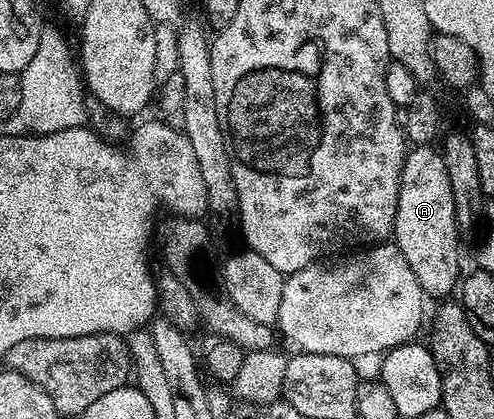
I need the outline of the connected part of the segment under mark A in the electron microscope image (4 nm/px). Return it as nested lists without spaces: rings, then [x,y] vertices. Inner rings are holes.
[[[414,146],[406,153],[406,161],[404,162],[404,170],[402,171],[402,177],[400,178],[400,198],[398,199],[398,205],[396,206],[396,222],[394,223],[394,235],[392,237],[393,243],[398,245],[400,254],[404,254],[405,260],[408,262],[408,266],[412,270],[412,274],[416,274],[416,282],[420,282],[423,293],[427,297],[430,296],[442,296],[438,298],[446,298],[450,291],[457,289],[460,284],[460,277],[463,275],[464,267],[462,268],[462,260],[458,257],[458,239],[460,239],[460,233],[458,231],[458,223],[456,222],[456,206],[454,205],[454,199],[452,198],[452,182],[448,182],[448,166],[444,166],[444,158],[441,151],[434,146]]]

